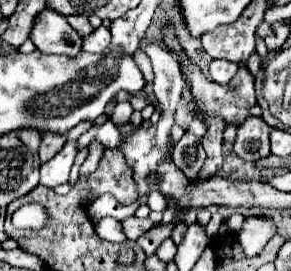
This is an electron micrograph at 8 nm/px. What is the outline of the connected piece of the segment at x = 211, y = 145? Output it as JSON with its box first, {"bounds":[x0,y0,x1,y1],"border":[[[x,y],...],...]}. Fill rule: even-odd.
{"bounds":[163,22,255,178],"border":[[[167,22],[163,26],[163,36],[165,36],[165,44],[167,48],[173,50],[173,54],[179,58],[179,64],[181,64],[181,72],[183,72],[183,78],[189,86],[189,92],[191,92],[191,100],[195,104],[195,114],[197,118],[201,118],[205,124],[207,124],[207,134],[201,138],[201,144],[207,152],[207,160],[205,160],[205,166],[201,168],[201,178],[207,178],[209,174],[217,174],[221,164],[223,164],[223,154],[221,154],[221,144],[223,144],[223,126],[225,124],[233,124],[233,126],[239,126],[245,122],[245,118],[249,116],[249,108],[255,104],[255,90],[253,90],[253,76],[249,74],[249,70],[245,66],[239,68],[239,72],[235,74],[235,78],[229,82],[229,84],[217,84],[209,78],[205,78],[205,74],[199,70],[199,66],[195,66],[187,54],[183,52],[179,40],[175,38],[173,34],[173,26]]]}

